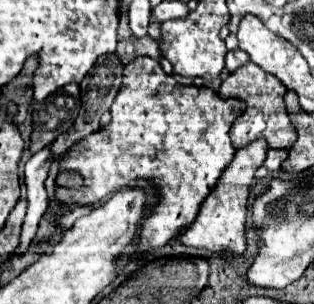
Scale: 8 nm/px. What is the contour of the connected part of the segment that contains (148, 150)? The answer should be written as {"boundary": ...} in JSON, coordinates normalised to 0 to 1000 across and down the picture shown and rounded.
{"boundary":[[[443,184],[398,217],[392,283],[354,349],[354,408],[309,428],[303,441],[264,454],[239,474],[213,520],[194,526],[194,559],[239,559],[264,579],[264,625],[201,625],[182,638],[188,658],[226,671],[283,671],[315,664],[347,638],[366,638],[379,618],[424,612],[436,586],[487,586],[513,612],[513,664],[487,684],[487,704],[455,724],[449,750],[449,829],[532,803],[570,763],[583,763],[627,711],[640,664],[691,605],[710,553],[748,507],[748,487],[729,454],[729,421],[742,395],[774,375],[780,336],[761,322],[704,322],[672,289],[653,283],[557,283],[545,289],[538,250],[519,237],[513,211],[487,191]]]}

